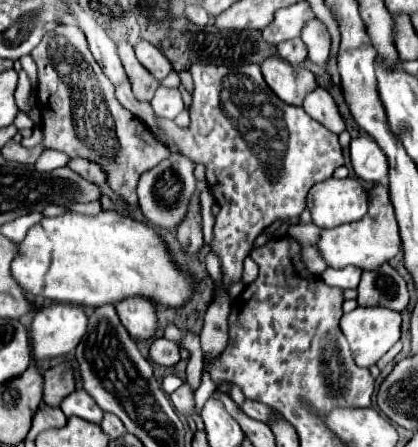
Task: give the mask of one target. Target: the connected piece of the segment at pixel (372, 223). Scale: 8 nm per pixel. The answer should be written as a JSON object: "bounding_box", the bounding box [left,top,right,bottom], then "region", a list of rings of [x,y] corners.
{"bounding_box":[317,184,401,270],"region":[[[375,184],[371,190],[367,190],[367,198],[369,198],[369,210],[361,220],[321,232],[317,246],[327,266],[345,268],[351,264],[351,266],[359,266],[361,270],[377,270],[377,266],[389,262],[399,254],[401,238],[399,238],[399,226],[395,220],[393,204],[389,200],[389,188],[383,184]]]}

